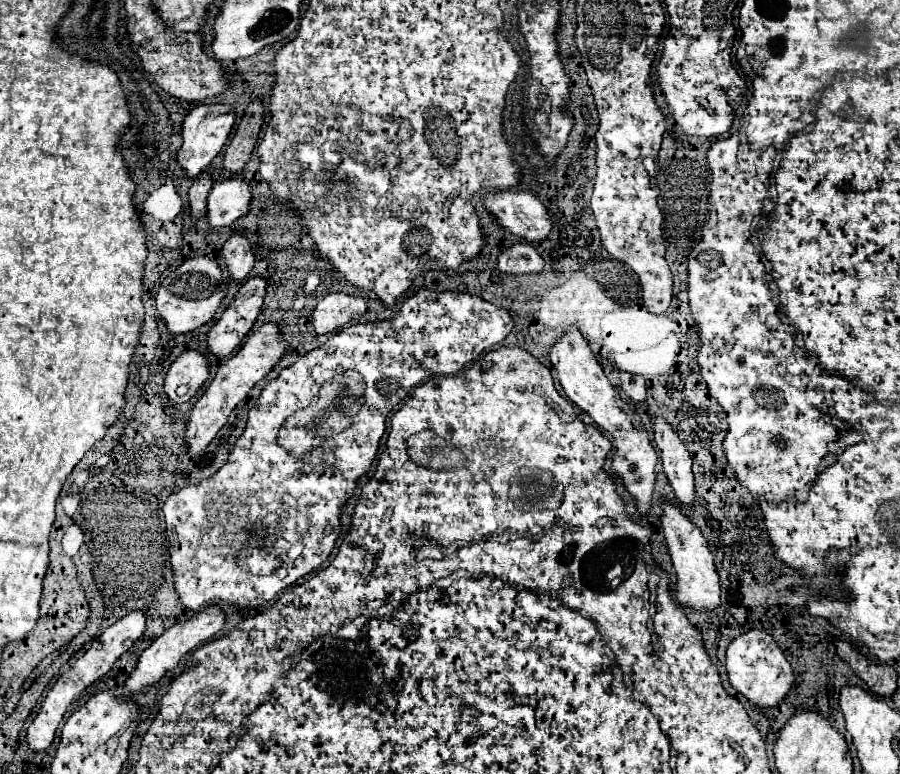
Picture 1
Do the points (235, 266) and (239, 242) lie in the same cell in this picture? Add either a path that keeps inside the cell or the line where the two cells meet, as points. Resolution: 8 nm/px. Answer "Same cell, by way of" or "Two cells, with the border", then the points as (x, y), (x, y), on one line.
Same cell, by way of (241, 254)

